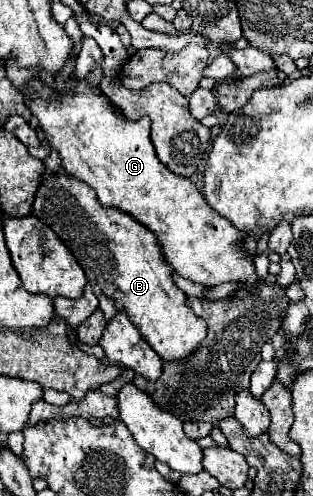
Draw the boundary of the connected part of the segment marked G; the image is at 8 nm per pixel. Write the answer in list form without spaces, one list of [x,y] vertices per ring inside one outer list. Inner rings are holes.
[[[87,76],[85,80],[79,80],[75,92],[63,90],[61,98],[55,94],[51,100],[41,100],[41,98],[29,100],[29,110],[39,118],[41,130],[45,132],[47,142],[59,152],[63,172],[89,184],[95,190],[97,200],[103,206],[119,208],[121,212],[133,216],[139,224],[149,228],[157,236],[157,244],[161,246],[165,262],[173,266],[177,274],[181,274],[183,278],[195,284],[201,284],[203,288],[213,288],[217,284],[235,282],[237,288],[245,290],[247,294],[259,294],[257,282],[261,278],[255,272],[253,256],[245,252],[245,246],[243,246],[245,234],[237,230],[227,218],[217,214],[205,202],[203,194],[189,178],[181,178],[165,170],[165,166],[157,162],[157,156],[155,156],[155,150],[149,138],[149,130],[151,130],[149,118],[129,122],[123,116],[119,116],[113,110],[109,98],[101,94],[101,90],[97,88],[97,82],[91,76]]]

